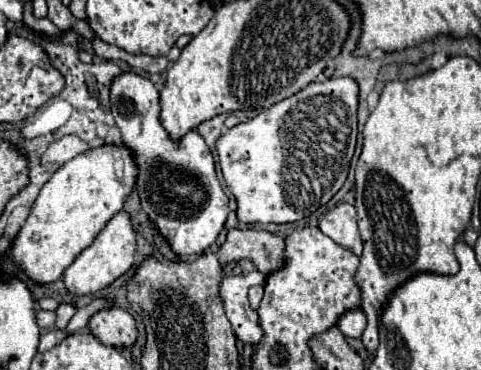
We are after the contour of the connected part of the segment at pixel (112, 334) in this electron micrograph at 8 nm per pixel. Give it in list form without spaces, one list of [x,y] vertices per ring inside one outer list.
[[[120,307],[96,311],[88,321],[88,331],[104,345],[132,349],[138,339],[136,319],[132,313]]]

